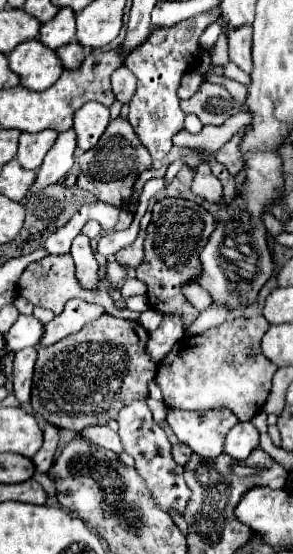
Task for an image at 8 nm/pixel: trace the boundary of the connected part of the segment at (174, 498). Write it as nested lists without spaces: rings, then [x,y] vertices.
[[[134,401],[130,405],[126,405],[120,415],[118,415],[118,425],[120,425],[120,441],[126,453],[130,453],[134,457],[134,469],[136,473],[140,473],[140,477],[144,479],[150,497],[156,501],[156,505],[170,513],[176,511],[180,517],[184,517],[184,509],[186,503],[192,495],[192,491],[188,489],[188,485],[184,483],[184,467],[178,465],[172,457],[172,443],[166,437],[164,429],[152,419],[152,413],[146,405],[146,401]]]

